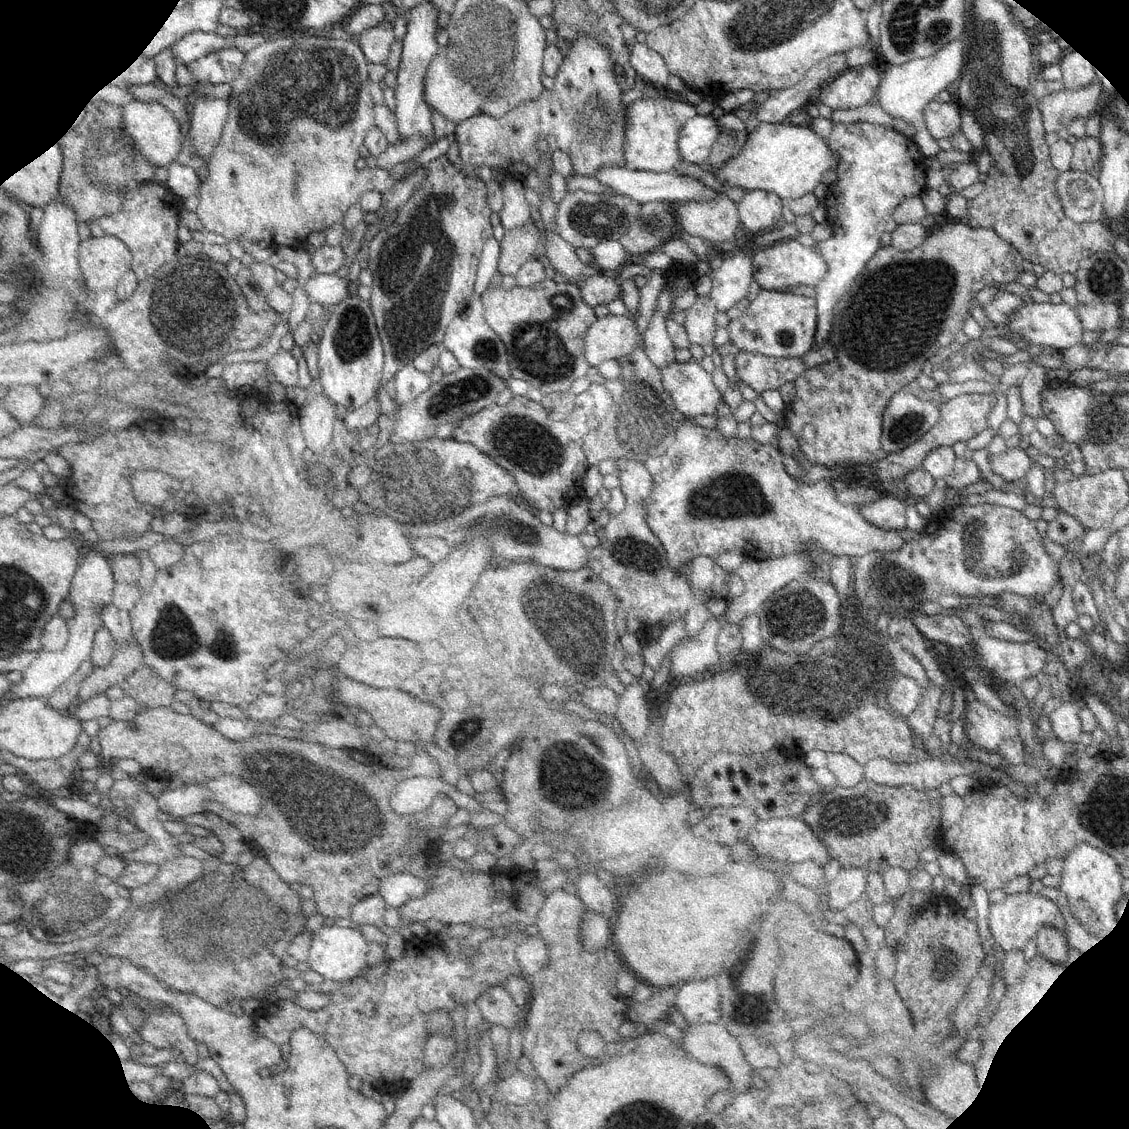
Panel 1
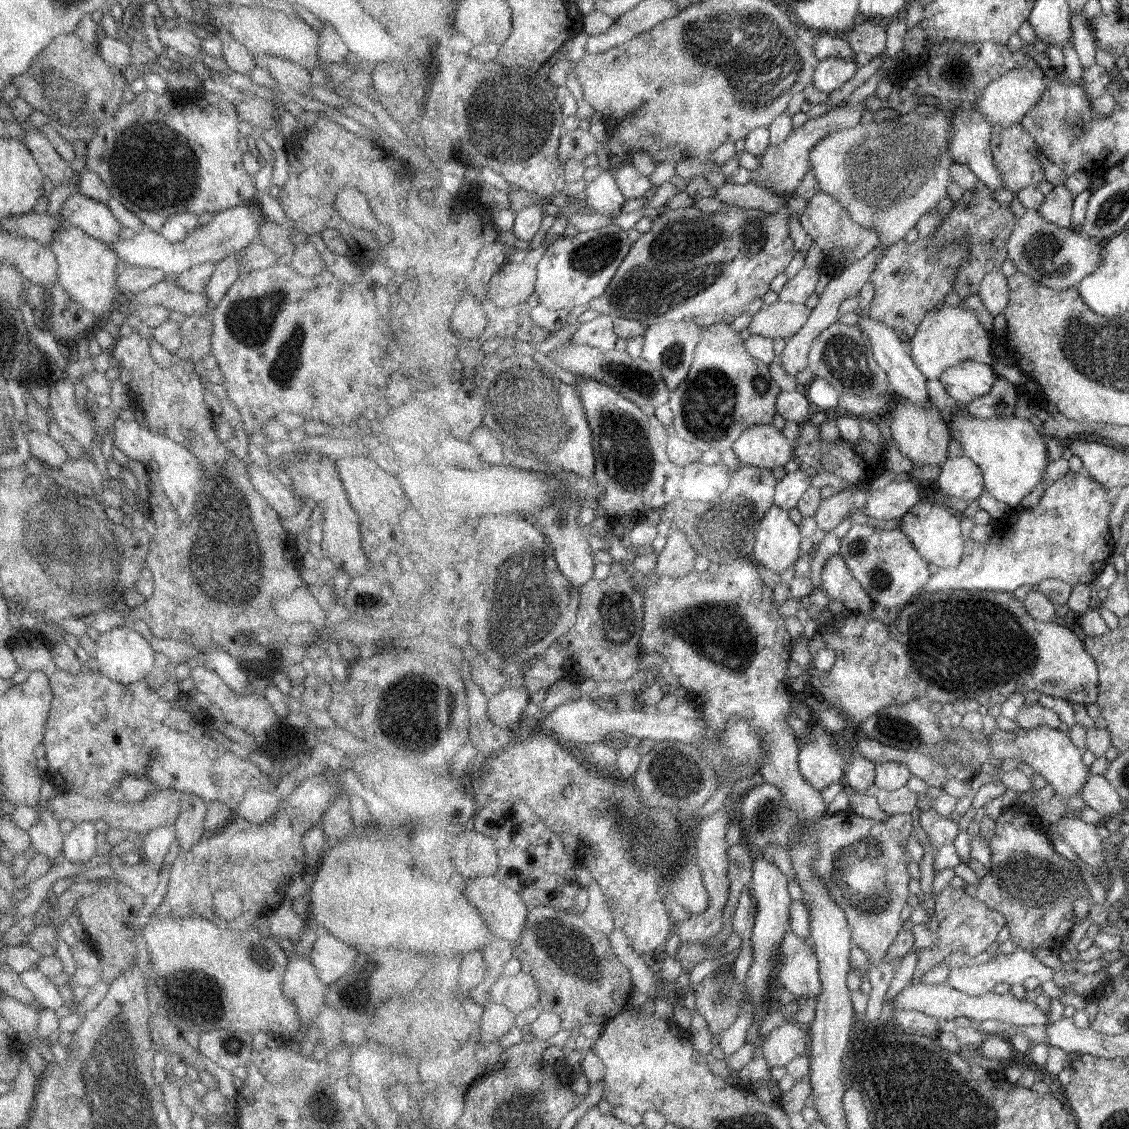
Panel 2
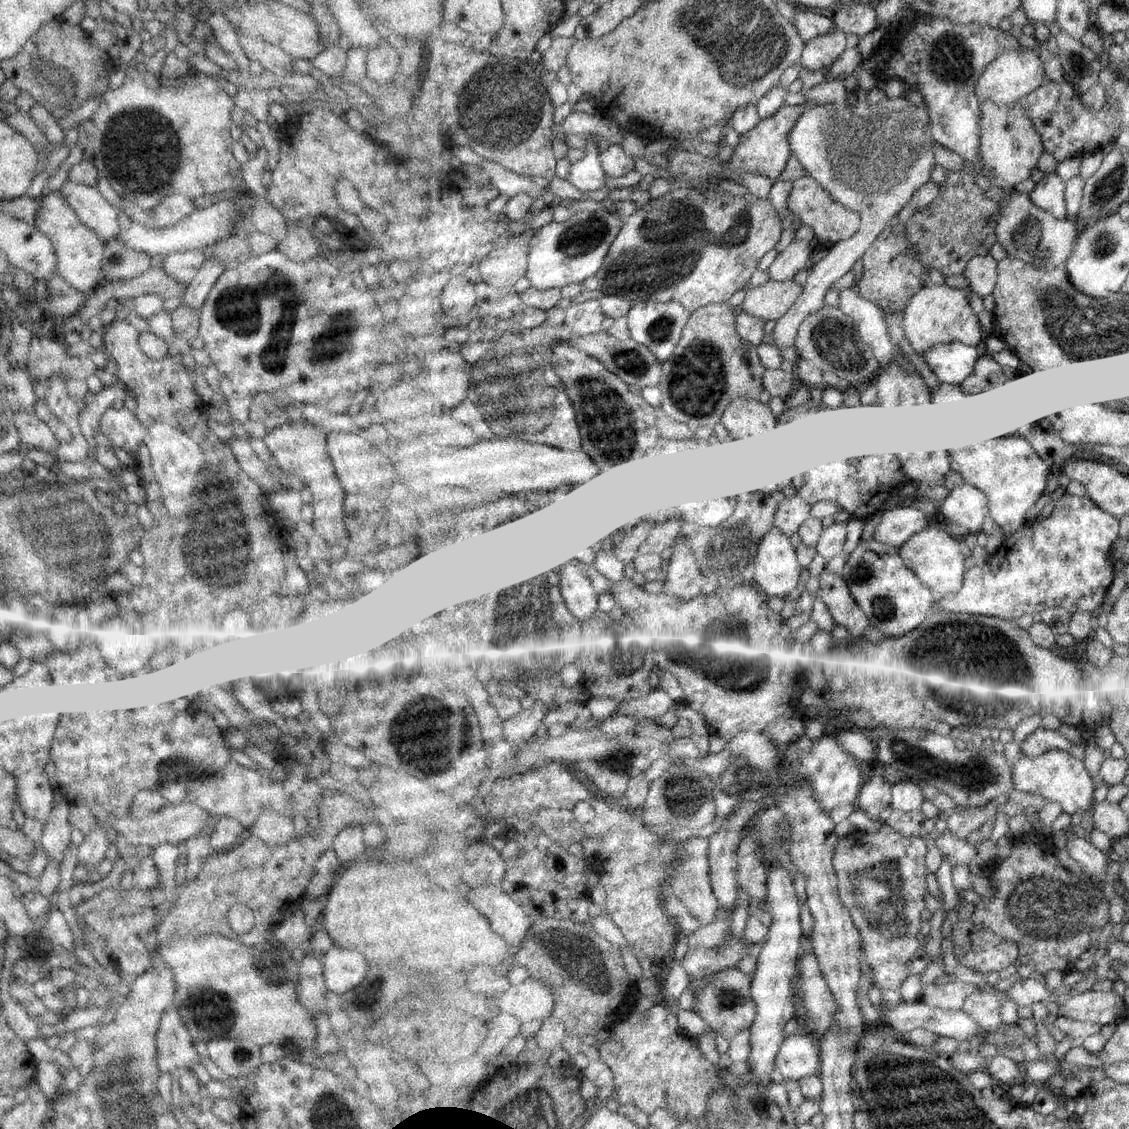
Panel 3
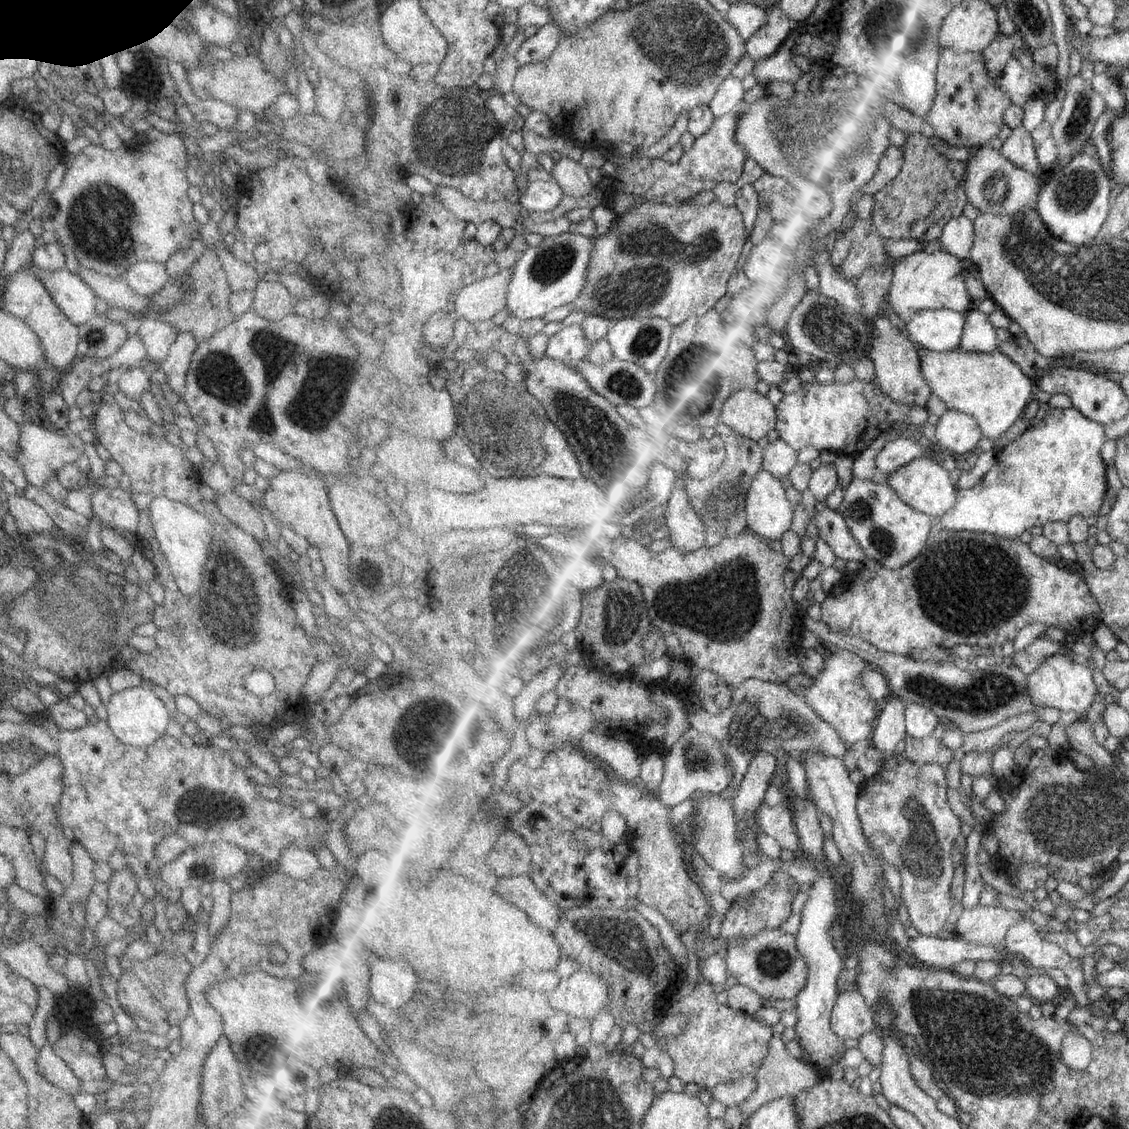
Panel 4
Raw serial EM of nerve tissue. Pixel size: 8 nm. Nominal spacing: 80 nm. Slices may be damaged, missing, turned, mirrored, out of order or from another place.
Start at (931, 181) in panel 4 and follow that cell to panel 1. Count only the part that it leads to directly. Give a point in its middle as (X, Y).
(575, 14)

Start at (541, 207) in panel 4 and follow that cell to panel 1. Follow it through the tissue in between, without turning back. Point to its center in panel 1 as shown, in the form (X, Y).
(328, 289)

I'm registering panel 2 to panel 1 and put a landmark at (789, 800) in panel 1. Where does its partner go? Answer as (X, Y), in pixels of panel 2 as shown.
(537, 889)

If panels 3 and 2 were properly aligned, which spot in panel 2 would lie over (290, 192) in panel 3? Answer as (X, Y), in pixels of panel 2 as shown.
(300, 206)

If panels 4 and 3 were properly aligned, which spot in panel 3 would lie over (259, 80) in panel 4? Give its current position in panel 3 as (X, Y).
(315, 30)

